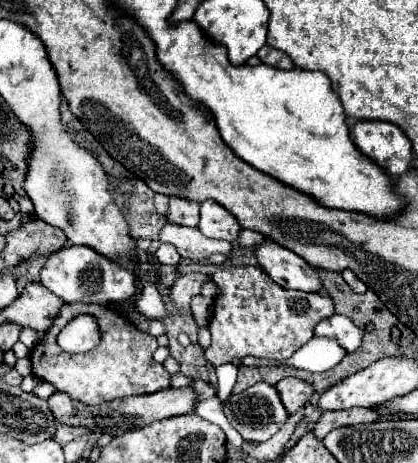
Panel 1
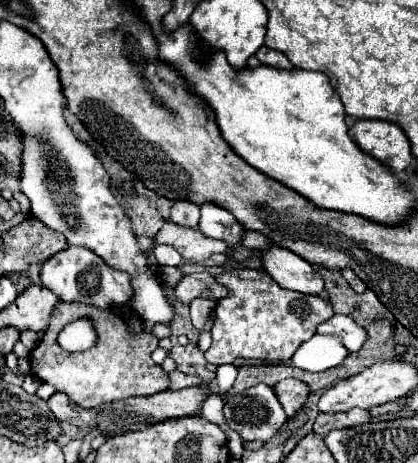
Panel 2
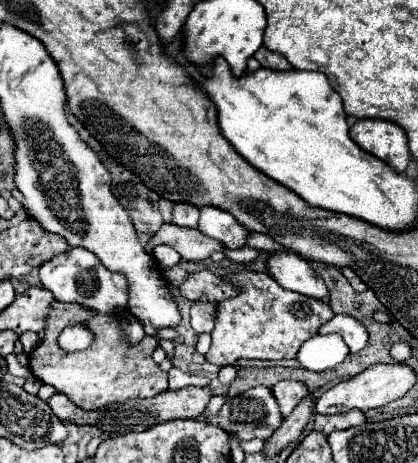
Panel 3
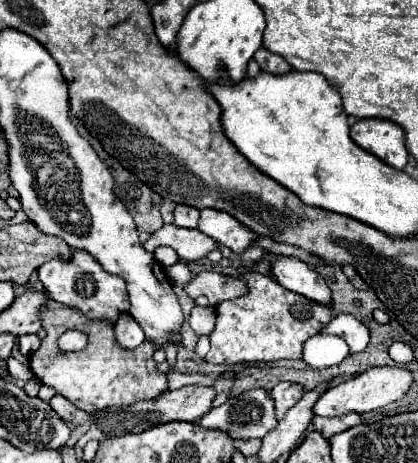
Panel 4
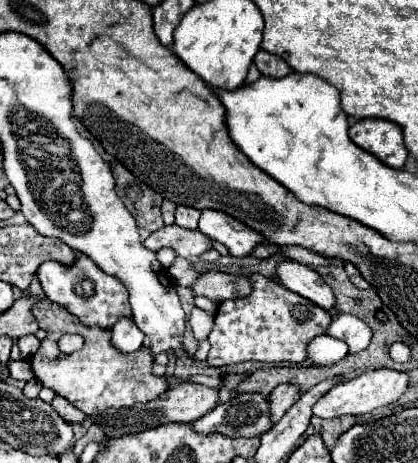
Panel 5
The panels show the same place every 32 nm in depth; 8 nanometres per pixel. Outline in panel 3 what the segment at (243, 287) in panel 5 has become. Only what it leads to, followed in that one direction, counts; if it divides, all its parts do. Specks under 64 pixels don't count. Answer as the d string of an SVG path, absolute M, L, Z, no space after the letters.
M202 270L198 274L190 274L180 286L180 296L184 300L198 300L202 294L208 296L210 302L218 302L218 300L224 300L228 296L234 296L234 288L230 284L224 284L220 276L212 274L210 270Z

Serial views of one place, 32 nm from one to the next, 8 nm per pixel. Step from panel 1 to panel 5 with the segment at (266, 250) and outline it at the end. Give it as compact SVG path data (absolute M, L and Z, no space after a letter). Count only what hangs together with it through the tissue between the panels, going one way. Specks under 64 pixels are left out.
M282 260L276 268L276 276L280 280L282 286L286 286L288 290L308 298L310 302L326 308L326 310L334 310L334 296L332 296L332 288L328 288L328 284L324 284L322 276L312 270L310 266L296 262L296 260Z

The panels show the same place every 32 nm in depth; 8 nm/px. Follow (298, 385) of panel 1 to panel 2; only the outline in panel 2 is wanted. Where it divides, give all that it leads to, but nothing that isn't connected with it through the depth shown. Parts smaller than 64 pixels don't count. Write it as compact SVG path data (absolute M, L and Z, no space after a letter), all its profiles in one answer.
M296 378L280 380L274 386L274 392L276 392L286 416L296 414L296 410L300 410L304 406L304 402L308 402L308 396L310 396L308 384L304 384L302 380L296 380Z

